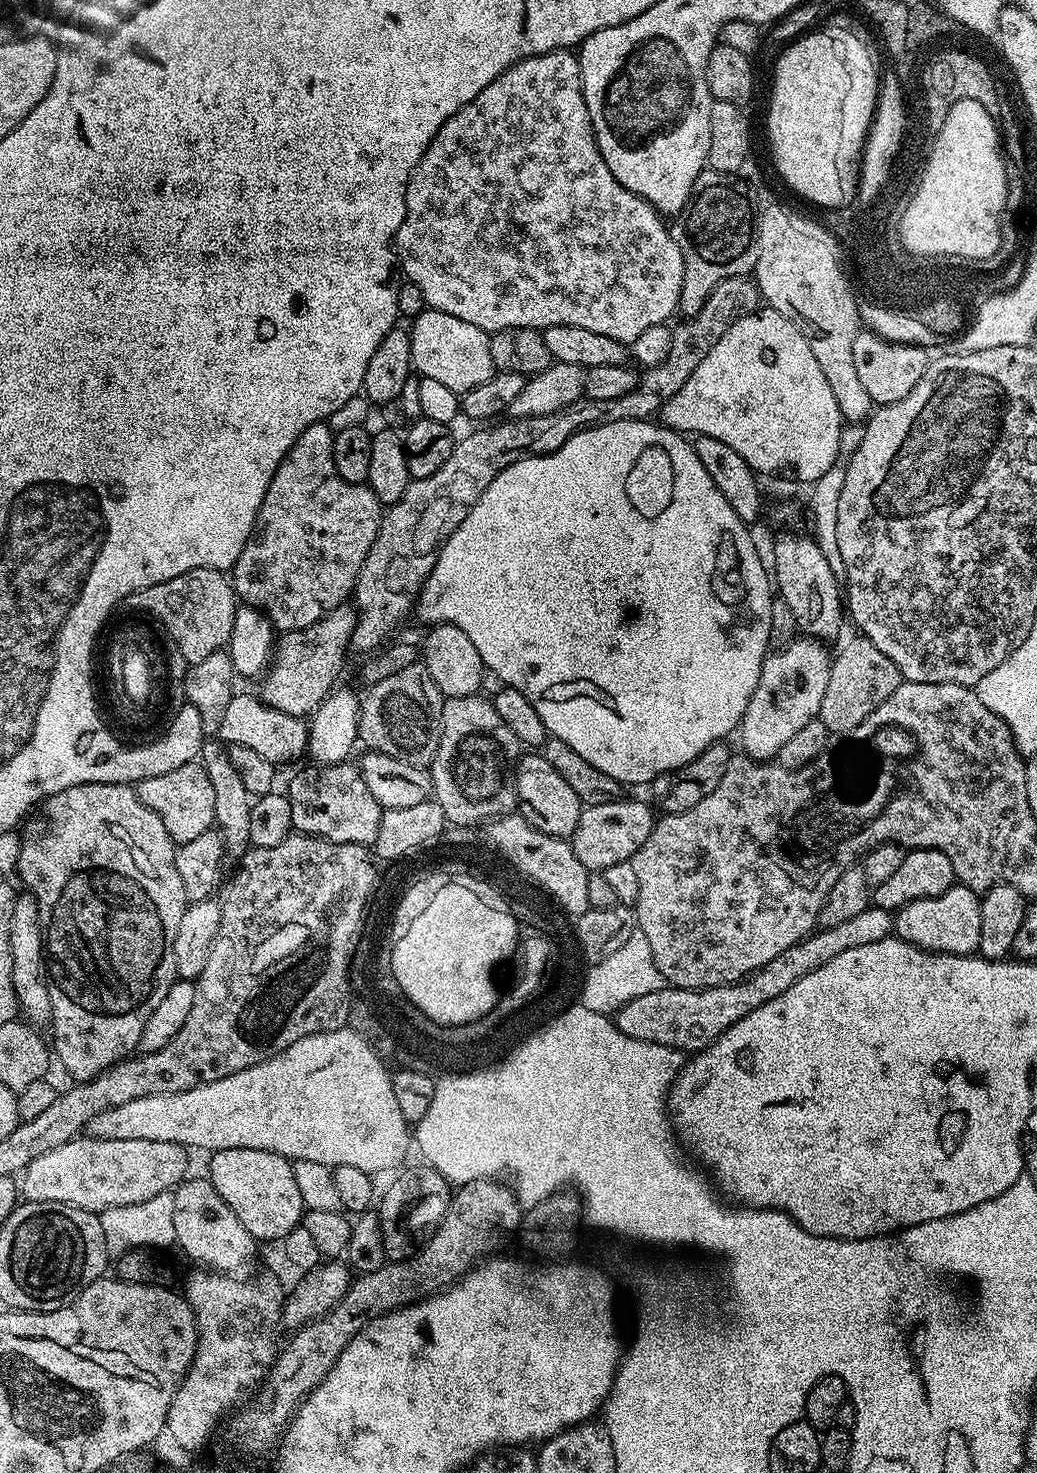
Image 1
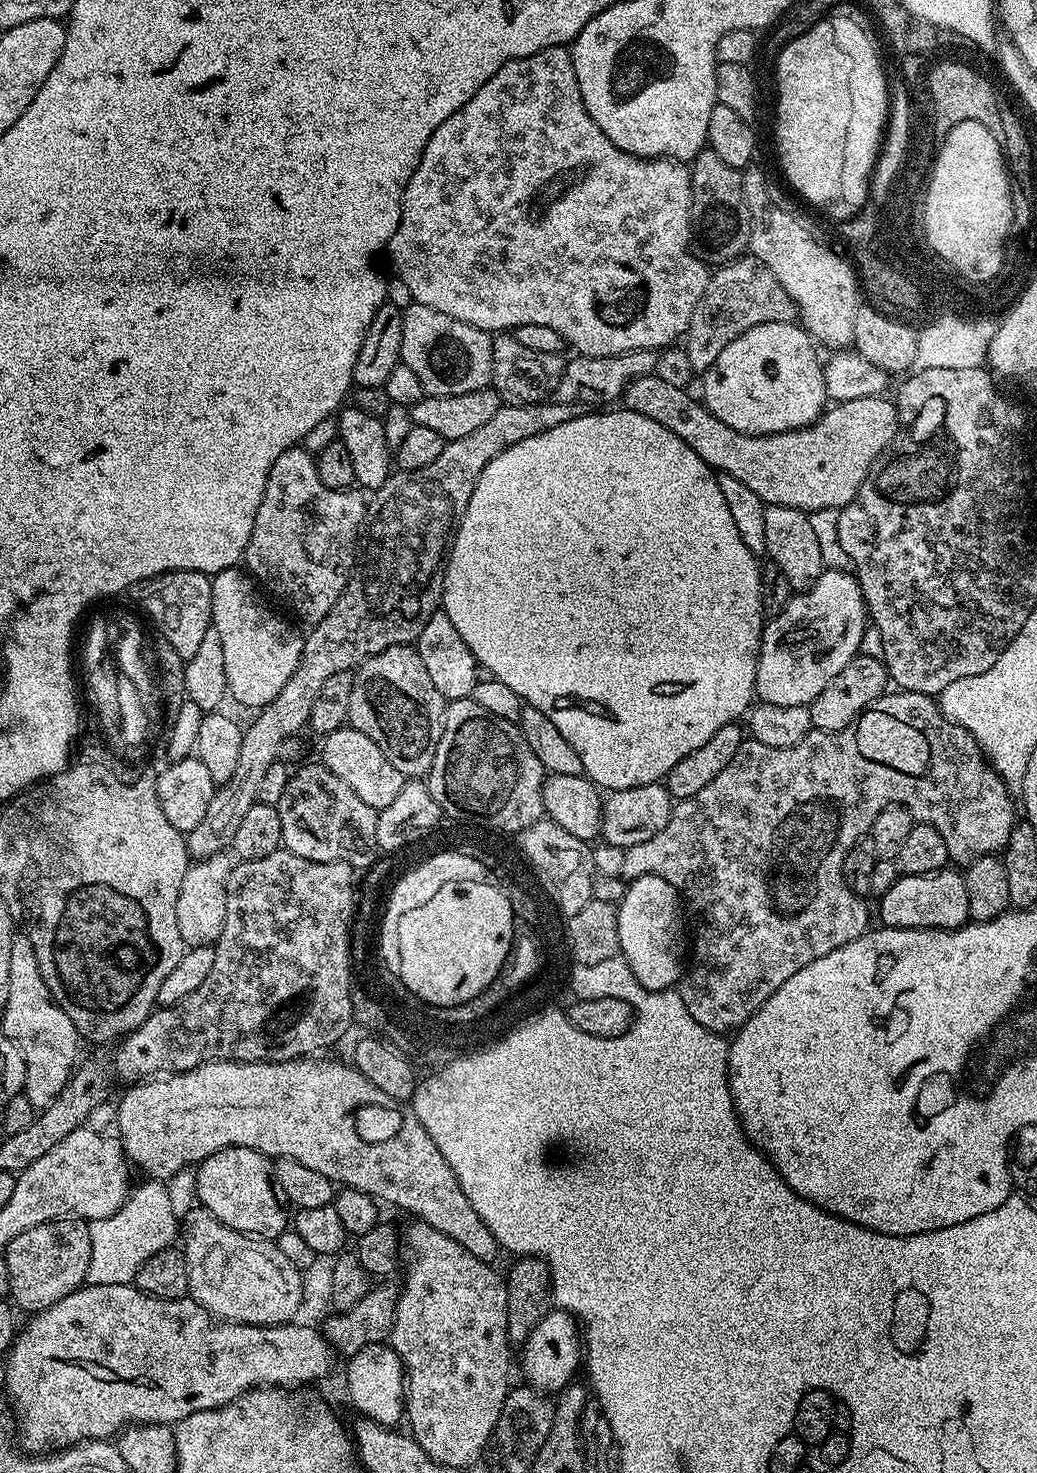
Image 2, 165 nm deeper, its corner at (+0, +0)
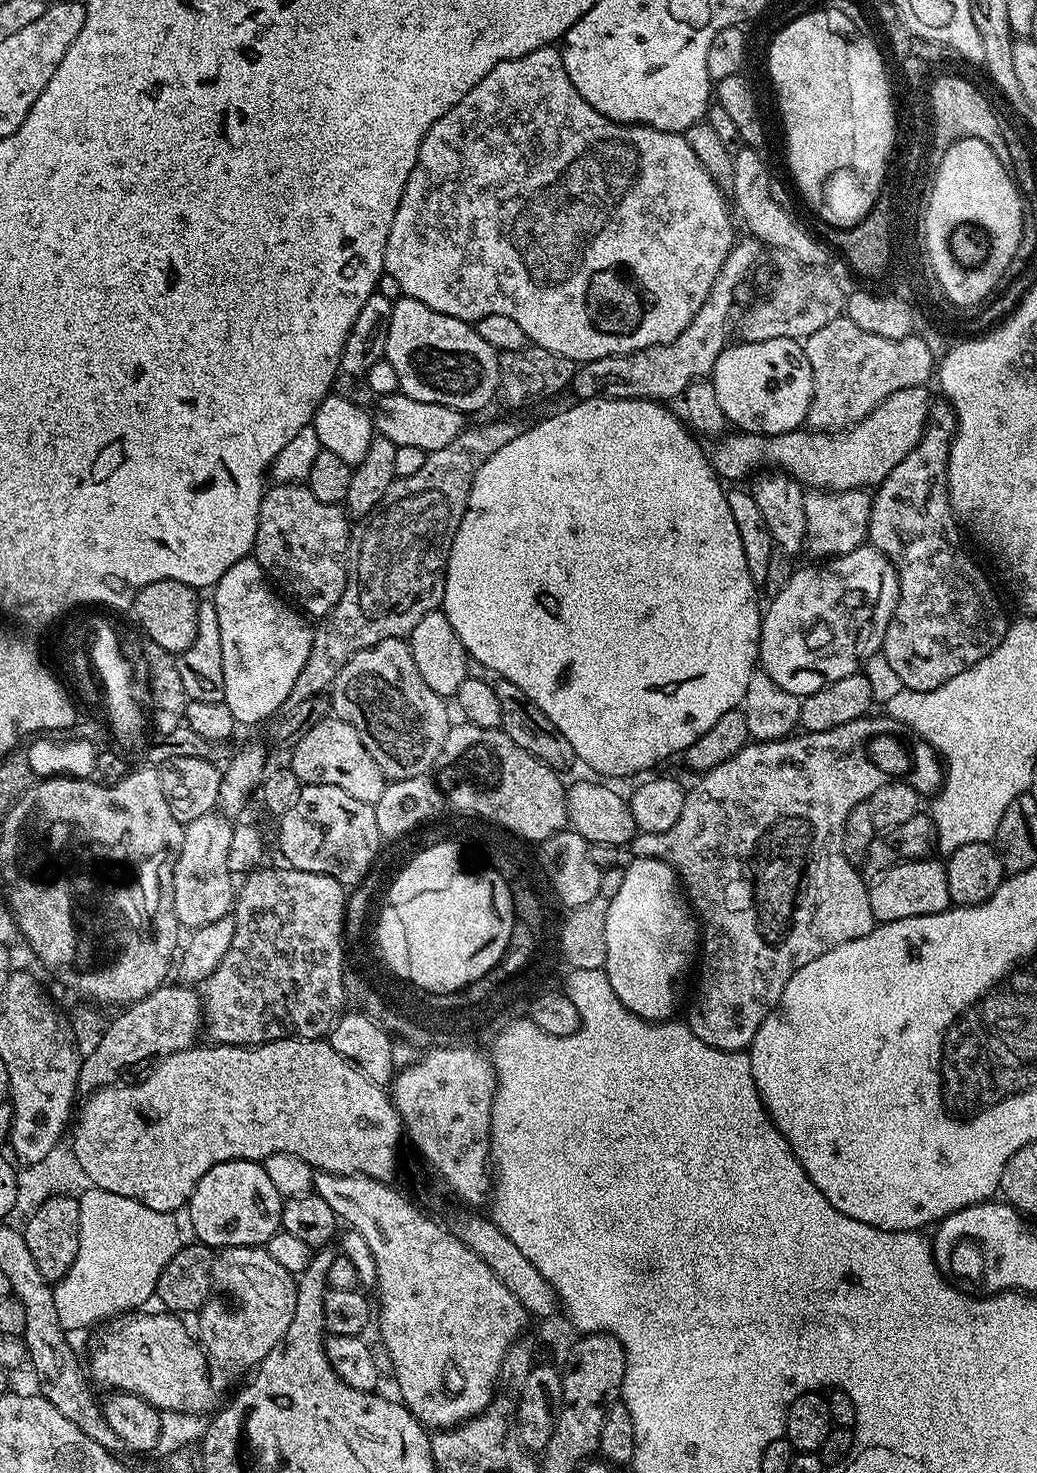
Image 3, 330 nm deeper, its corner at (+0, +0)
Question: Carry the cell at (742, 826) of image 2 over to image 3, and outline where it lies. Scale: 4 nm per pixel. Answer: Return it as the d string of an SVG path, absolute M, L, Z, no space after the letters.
M869 714L858 718L854 722L846 722L842 726L834 726L834 730L822 730L821 732L805 732L793 735L782 740L769 740L767 742L749 742L734 758L722 762L722 766L714 766L714 770L703 773L700 780L693 788L689 787L684 793L684 805L682 814L678 814L678 822L670 826L665 832L637 831L630 841L632 856L647 858L649 860L661 860L675 870L683 891L698 917L699 927L702 929L702 951L698 956L698 971L696 976L696 993L688 1004L688 1017L686 1023L688 1029L706 1046L714 1046L718 1050L727 1052L742 1052L751 1045L754 1034L762 1026L772 1009L780 1003L782 994L786 990L786 982L802 970L814 958L822 958L834 946L842 946L846 942L854 942L863 936L869 936L876 927L877 921L870 910L869 885L862 875L861 869L852 865L842 850L842 838L846 830L846 818L850 818L850 810L854 806L867 802L874 794L887 784L903 782L909 784L913 790L921 794L935 794L939 792L944 782L944 769L942 761L936 751L930 745L921 740L907 724L893 720L887 714Z

